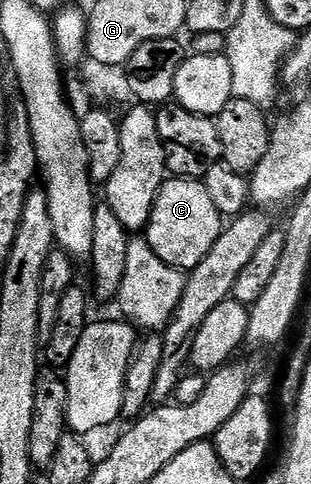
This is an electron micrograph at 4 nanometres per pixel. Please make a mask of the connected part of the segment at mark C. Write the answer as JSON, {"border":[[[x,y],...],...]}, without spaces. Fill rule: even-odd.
{"border":[[[172,176],[165,181],[164,187],[158,192],[154,212],[146,227],[146,239],[148,246],[160,260],[172,265],[175,269],[190,272],[198,264],[202,264],[202,260],[206,260],[206,256],[210,256],[210,248],[214,248],[220,231],[224,229],[225,225],[225,219],[218,212],[218,207],[214,204],[214,199],[210,197],[210,192],[204,186],[203,181]]]}

